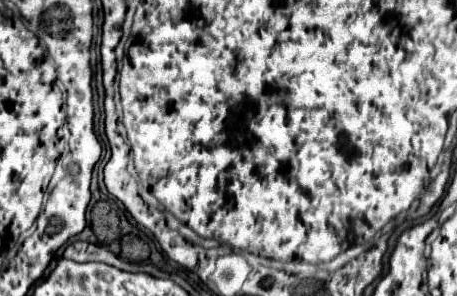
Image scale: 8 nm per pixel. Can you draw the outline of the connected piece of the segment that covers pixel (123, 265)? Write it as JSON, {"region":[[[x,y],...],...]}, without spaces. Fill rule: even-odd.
{"region":[[[76,241],[76,243],[70,243],[66,249],[64,249],[64,257],[70,259],[70,261],[102,261],[102,263],[108,263],[108,265],[114,265],[118,269],[126,269],[126,271],[136,271],[134,265],[118,259],[112,251],[96,245],[96,243],[86,243],[86,241]]]}

